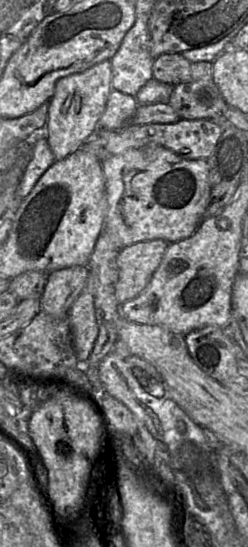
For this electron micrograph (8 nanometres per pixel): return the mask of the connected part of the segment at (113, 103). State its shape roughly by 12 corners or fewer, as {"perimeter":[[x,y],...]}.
{"perimeter":[[112,89],[98,128],[120,130],[138,102]]}

